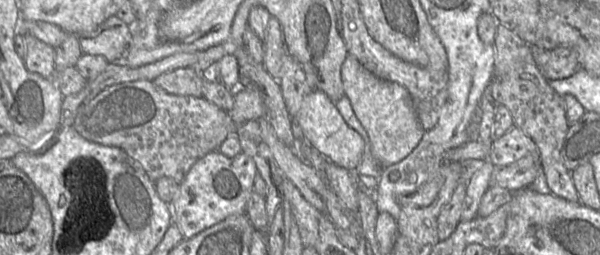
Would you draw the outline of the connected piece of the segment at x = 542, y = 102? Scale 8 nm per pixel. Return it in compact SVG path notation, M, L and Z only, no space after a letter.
M498 24L494 40L495 63L491 80L492 101L505 106L511 113L513 125L535 143L546 185L554 196L569 202L580 202L572 180L572 173L563 164L561 149L568 132L564 96L553 90L541 74L534 58L534 48L516 32Z

